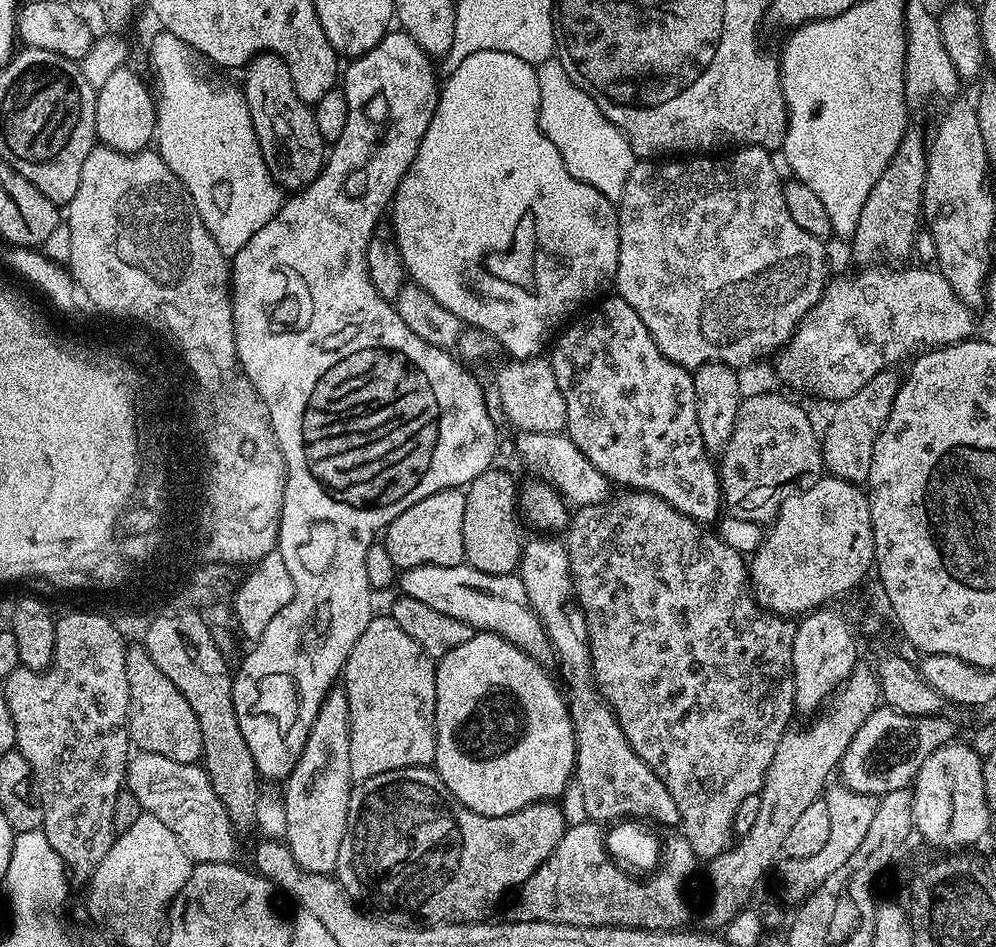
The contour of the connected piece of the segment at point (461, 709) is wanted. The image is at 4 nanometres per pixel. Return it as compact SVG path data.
M476 632L469 640L462 642L450 654L446 654L436 664L436 758L434 771L440 775L442 782L470 810L483 816L501 816L522 810L531 804L552 802L560 798L565 786L573 779L576 766L576 738L572 727L572 718L569 705L562 691L556 689L556 684L547 676L545 665L534 658L530 658L515 644L503 640L493 632Z

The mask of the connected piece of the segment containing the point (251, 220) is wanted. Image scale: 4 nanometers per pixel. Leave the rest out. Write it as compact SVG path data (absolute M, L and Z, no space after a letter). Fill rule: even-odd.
M169 32L157 33L147 49L151 75L156 75L154 148L184 184L218 250L231 258L278 214L286 196L262 158L243 91L207 80L192 65L194 53L187 44Z

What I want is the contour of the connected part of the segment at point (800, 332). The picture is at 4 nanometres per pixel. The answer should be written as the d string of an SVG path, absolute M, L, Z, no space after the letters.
M868 266L860 270L857 276L829 279L820 301L801 316L788 343L775 353L777 378L792 388L818 392L824 400L839 402L850 398L850 394L858 394L858 390L862 390L874 374L891 369L899 360L907 361L923 348L943 348L946 344L958 344L969 339L976 328L972 321L973 309L960 301L950 282L935 267L919 267L896 272L900 270Z

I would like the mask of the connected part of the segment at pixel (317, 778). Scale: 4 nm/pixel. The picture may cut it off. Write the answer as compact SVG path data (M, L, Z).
M333 687L331 692L326 694L326 698L322 702L322 706L318 710L318 718L314 718L314 726L310 730L310 734L306 738L306 746L302 750L302 754L298 758L298 762L294 766L294 770L288 775L284 788L284 836L290 854L294 854L294 862L298 862L298 866L302 866L305 872L313 872L314 874L322 874L323 876L335 873L336 863L338 862L338 850L342 846L342 838L346 834L346 826L348 825L348 807L350 806L350 794L354 787L352 771L350 770L350 734L348 727L350 726L350 706L348 699L344 693L343 687Z

